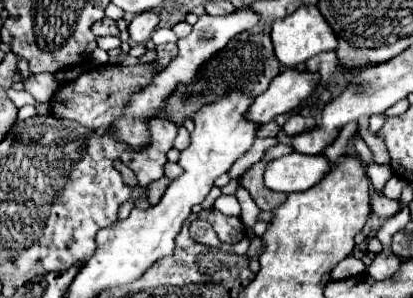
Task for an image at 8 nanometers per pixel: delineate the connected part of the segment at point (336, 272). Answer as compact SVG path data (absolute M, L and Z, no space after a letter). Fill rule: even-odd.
M347 257L347 259L343 259L343 261L331 271L331 277L333 277L333 279L347 279L347 277L365 273L365 269L367 269L367 267L363 265L361 259L357 259L357 257Z

